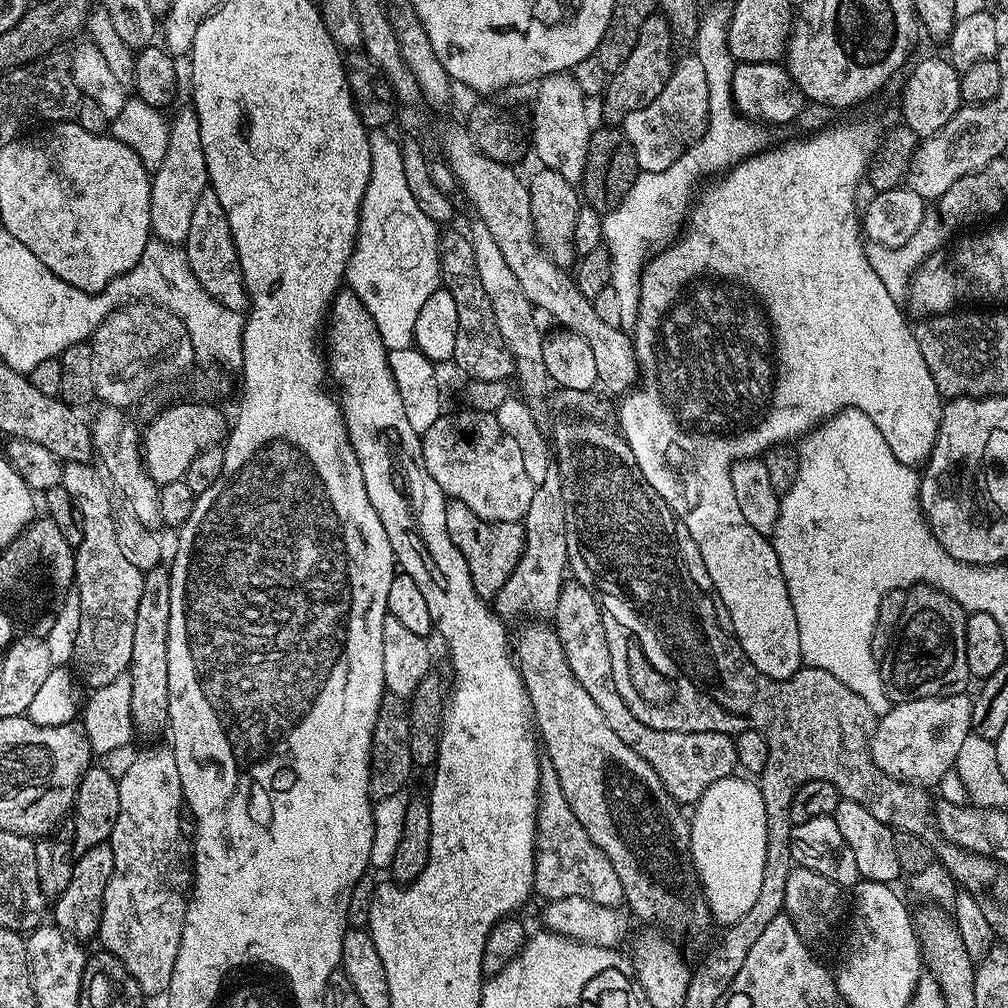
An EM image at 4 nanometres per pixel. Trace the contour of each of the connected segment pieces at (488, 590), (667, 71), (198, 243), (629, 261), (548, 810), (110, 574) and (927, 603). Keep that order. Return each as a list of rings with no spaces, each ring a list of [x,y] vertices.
[[[448,500],[446,506],[446,534],[450,534],[450,542],[458,546],[462,558],[466,558],[466,566],[470,566],[470,578],[474,582],[474,590],[485,598],[495,598],[498,590],[506,586],[506,578],[514,574],[514,566],[522,558],[524,549],[524,526],[520,522],[490,522],[478,518],[470,506],[461,500]]]
[[[654,14],[646,18],[646,22],[642,22],[642,30],[638,30],[638,42],[634,42],[634,50],[630,50],[630,58],[622,62],[617,72],[611,73],[602,95],[604,116],[608,119],[605,121],[623,122],[626,114],[634,110],[642,110],[642,106],[650,106],[650,102],[654,102],[654,98],[662,94],[674,67],[672,44],[674,45],[672,27],[663,14]]]
[[[211,186],[204,189],[194,205],[194,214],[190,217],[190,234],[186,234],[182,247],[188,256],[190,270],[202,286],[202,290],[206,290],[206,294],[213,296],[218,302],[222,302],[222,306],[243,313],[249,305],[248,288],[242,278],[226,212],[222,210],[222,202],[218,202],[218,194],[214,194]]]
[[[712,12],[707,16],[708,13],[701,19],[700,29],[696,32],[694,54],[706,69],[706,82],[710,86],[708,129],[700,140],[685,150],[682,158],[674,162],[674,166],[666,166],[666,170],[657,172],[637,171],[628,192],[619,204],[603,213],[604,244],[608,255],[612,257],[610,286],[618,293],[618,298],[622,298],[620,327],[625,330],[636,327],[636,315],[640,305],[640,274],[644,265],[653,254],[667,248],[680,235],[682,225],[687,221],[694,203],[694,193],[701,181],[723,173],[757,152],[763,152],[770,144],[767,134],[764,133],[765,125],[741,116],[732,102],[734,61],[728,53],[729,13]]]
[[[551,766],[540,769],[540,799],[536,805],[536,887],[545,901],[562,898],[584,898],[604,908],[624,900],[622,882],[614,874],[614,866],[586,834],[582,822],[574,818],[570,802],[562,794],[562,786]]]
[[[67,461],[62,467],[62,486],[66,494],[74,498],[74,506],[78,506],[82,514],[82,542],[74,549],[74,591],[80,602],[80,618],[76,621],[70,660],[76,663],[76,676],[89,689],[95,690],[127,673],[130,650],[134,650],[134,618],[138,618],[138,598],[142,598],[144,573],[122,555],[122,550],[118,550],[116,519],[112,512],[114,496],[105,477],[92,467],[91,463]]]
[[[917,584],[907,589],[907,594],[900,626],[882,663],[884,689],[888,691],[889,701],[892,704],[901,704],[922,698],[959,696],[967,693],[968,683],[973,679],[970,666],[966,666],[966,622],[969,613],[965,612],[958,602],[954,602],[950,594],[933,588],[930,584]]]

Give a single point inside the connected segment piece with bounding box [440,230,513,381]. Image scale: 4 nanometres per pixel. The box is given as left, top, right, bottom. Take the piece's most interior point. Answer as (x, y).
(479, 351)

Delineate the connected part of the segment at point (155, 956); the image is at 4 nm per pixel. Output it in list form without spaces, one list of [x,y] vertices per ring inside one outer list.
[[[171,747],[148,748],[129,762],[128,769],[119,773],[118,779],[120,809],[110,841],[114,850],[114,870],[110,874],[110,882],[106,882],[98,940],[104,943],[101,944],[103,951],[117,956],[122,966],[130,970],[134,982],[138,982],[145,997],[163,997],[170,986],[174,962],[178,958],[194,871],[189,841],[184,839],[178,826],[179,808],[184,803],[182,782],[178,778],[178,762],[174,762]]]

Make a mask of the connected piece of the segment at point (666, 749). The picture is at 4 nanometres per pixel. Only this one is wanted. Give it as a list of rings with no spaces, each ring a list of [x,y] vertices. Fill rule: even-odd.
[[[575,582],[565,583],[562,594],[558,598],[554,627],[562,642],[562,650],[566,650],[566,662],[570,662],[570,670],[574,678],[582,682],[582,690],[586,690],[586,694],[590,694],[590,698],[598,702],[598,710],[602,710],[606,722],[610,722],[614,734],[618,734],[618,738],[622,738],[622,742],[626,742],[626,746],[630,746],[634,754],[638,754],[652,767],[654,774],[658,774],[662,786],[666,786],[669,794],[676,799],[676,803],[681,806],[695,805],[696,801],[702,798],[702,794],[706,794],[706,790],[714,786],[714,782],[733,775],[737,771],[736,741],[727,732],[659,732],[638,722],[638,718],[634,718],[634,714],[627,708],[626,702],[615,688],[614,674],[611,673],[610,653],[607,649],[607,631],[604,629],[605,619],[605,613],[592,595],[590,588]]]

